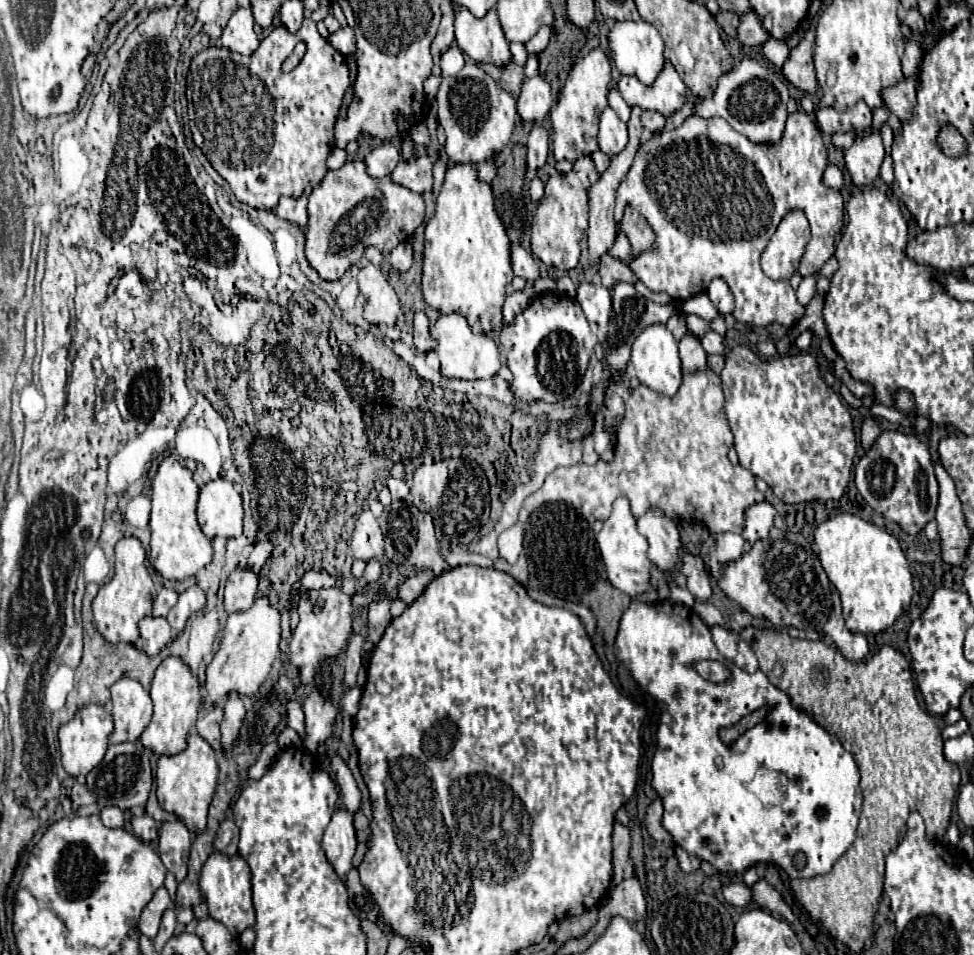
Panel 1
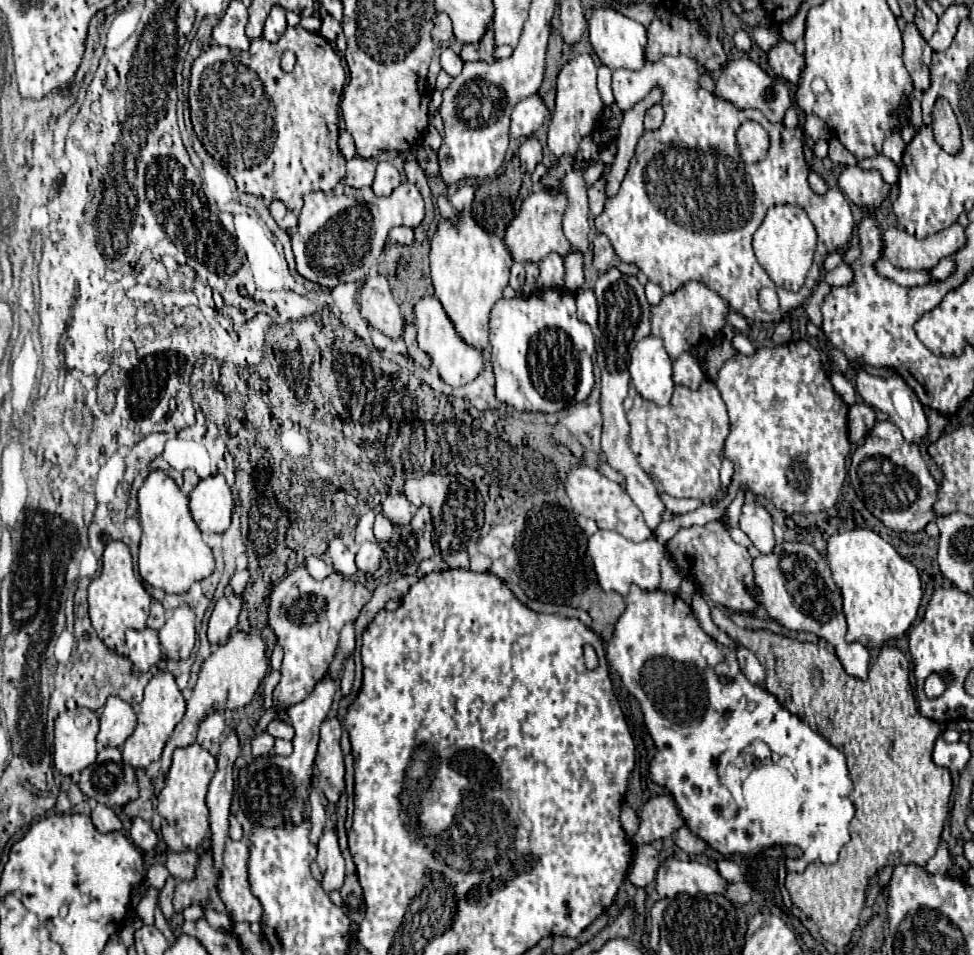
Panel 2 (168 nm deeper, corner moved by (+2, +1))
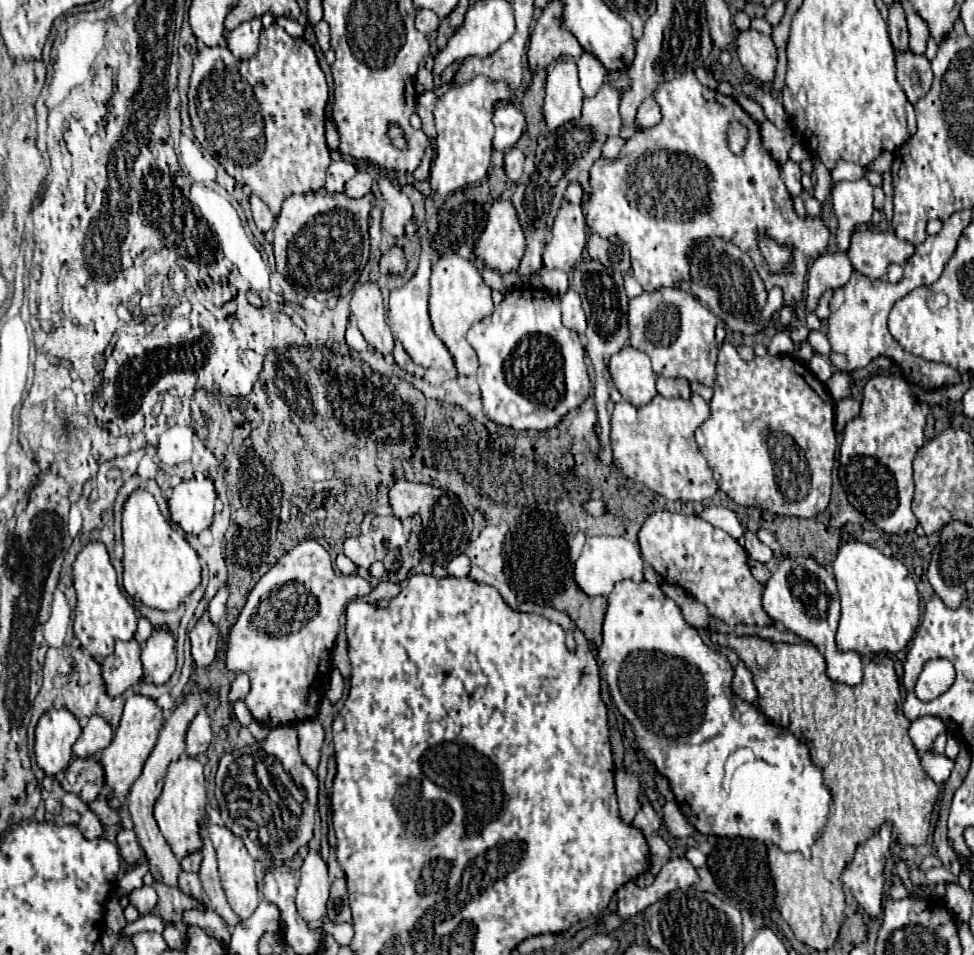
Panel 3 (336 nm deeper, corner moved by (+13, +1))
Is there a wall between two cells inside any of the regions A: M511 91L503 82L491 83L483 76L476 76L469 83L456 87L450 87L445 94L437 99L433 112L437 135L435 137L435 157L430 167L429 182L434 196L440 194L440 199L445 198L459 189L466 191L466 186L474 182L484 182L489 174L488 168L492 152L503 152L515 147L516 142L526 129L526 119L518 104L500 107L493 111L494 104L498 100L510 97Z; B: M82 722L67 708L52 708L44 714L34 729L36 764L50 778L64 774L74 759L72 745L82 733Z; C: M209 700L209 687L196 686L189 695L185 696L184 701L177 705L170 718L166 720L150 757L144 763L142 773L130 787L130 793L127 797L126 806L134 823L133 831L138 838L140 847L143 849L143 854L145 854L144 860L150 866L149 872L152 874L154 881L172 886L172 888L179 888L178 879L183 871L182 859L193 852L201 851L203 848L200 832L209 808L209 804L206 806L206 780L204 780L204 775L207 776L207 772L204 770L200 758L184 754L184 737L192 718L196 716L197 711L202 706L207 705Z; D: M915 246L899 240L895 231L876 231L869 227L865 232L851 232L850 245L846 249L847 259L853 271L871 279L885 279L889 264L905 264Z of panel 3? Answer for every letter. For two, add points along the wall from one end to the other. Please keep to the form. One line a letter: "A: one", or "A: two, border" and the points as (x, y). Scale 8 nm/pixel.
A: two, border (493, 111), (491, 118), (494, 127), (491, 139), (491, 147), (493, 149)
B: one
C: two, border (183, 754), (166, 768), (161, 793), (152, 810), (159, 832), (180, 861)
D: one

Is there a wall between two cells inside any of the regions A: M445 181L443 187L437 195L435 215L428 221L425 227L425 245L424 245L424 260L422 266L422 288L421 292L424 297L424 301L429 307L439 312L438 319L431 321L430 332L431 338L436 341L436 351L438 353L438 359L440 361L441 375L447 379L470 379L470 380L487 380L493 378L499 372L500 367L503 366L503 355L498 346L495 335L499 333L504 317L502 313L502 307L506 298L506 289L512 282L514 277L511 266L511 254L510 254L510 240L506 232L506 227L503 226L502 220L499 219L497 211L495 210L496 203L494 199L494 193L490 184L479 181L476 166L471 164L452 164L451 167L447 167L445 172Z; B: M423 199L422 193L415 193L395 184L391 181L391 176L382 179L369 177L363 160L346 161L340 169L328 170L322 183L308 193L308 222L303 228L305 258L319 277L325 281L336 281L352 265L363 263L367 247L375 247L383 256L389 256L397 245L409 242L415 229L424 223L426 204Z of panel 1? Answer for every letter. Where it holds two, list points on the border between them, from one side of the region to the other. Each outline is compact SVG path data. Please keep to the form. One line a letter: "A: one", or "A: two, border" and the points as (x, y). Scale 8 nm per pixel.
A: two, border (439, 314), (457, 312), (476, 333), (486, 333), (492, 336)
B: one

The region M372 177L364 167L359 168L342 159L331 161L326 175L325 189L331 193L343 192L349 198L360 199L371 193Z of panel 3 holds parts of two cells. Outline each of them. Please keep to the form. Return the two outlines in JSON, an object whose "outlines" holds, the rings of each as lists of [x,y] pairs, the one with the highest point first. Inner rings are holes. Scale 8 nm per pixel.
{"outlines":[[[[342,159],[340,161],[331,161],[326,175],[325,189],[331,193],[343,192],[347,180],[355,176],[358,168],[358,166]]],[[[358,168],[354,177],[350,177],[347,180],[343,188],[343,194],[346,194],[349,198],[360,199],[371,193],[371,187],[373,185],[373,176],[371,176],[366,168]]]]}

